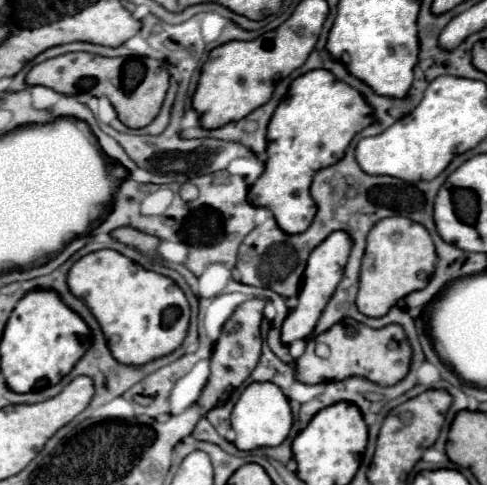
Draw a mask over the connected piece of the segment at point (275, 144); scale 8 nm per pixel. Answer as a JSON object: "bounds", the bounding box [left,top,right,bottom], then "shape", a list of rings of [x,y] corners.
{"bounds":[249,69,373,235],"shape":[[[313,69],[301,77],[297,77],[293,83],[291,83],[291,97],[285,101],[279,103],[277,111],[273,113],[271,117],[271,123],[269,123],[269,147],[267,147],[267,163],[265,163],[265,171],[263,175],[251,185],[249,189],[249,199],[251,203],[255,203],[257,207],[269,207],[277,219],[277,225],[287,231],[289,235],[293,233],[303,233],[315,213],[317,213],[317,207],[315,207],[315,201],[311,199],[309,195],[309,187],[311,187],[311,181],[313,181],[313,175],[323,169],[323,167],[331,167],[335,165],[343,155],[345,155],[345,149],[349,147],[351,139],[361,131],[365,129],[367,125],[373,123],[373,107],[363,99],[363,95],[353,89],[351,85],[335,79],[335,75],[327,69]]]}

